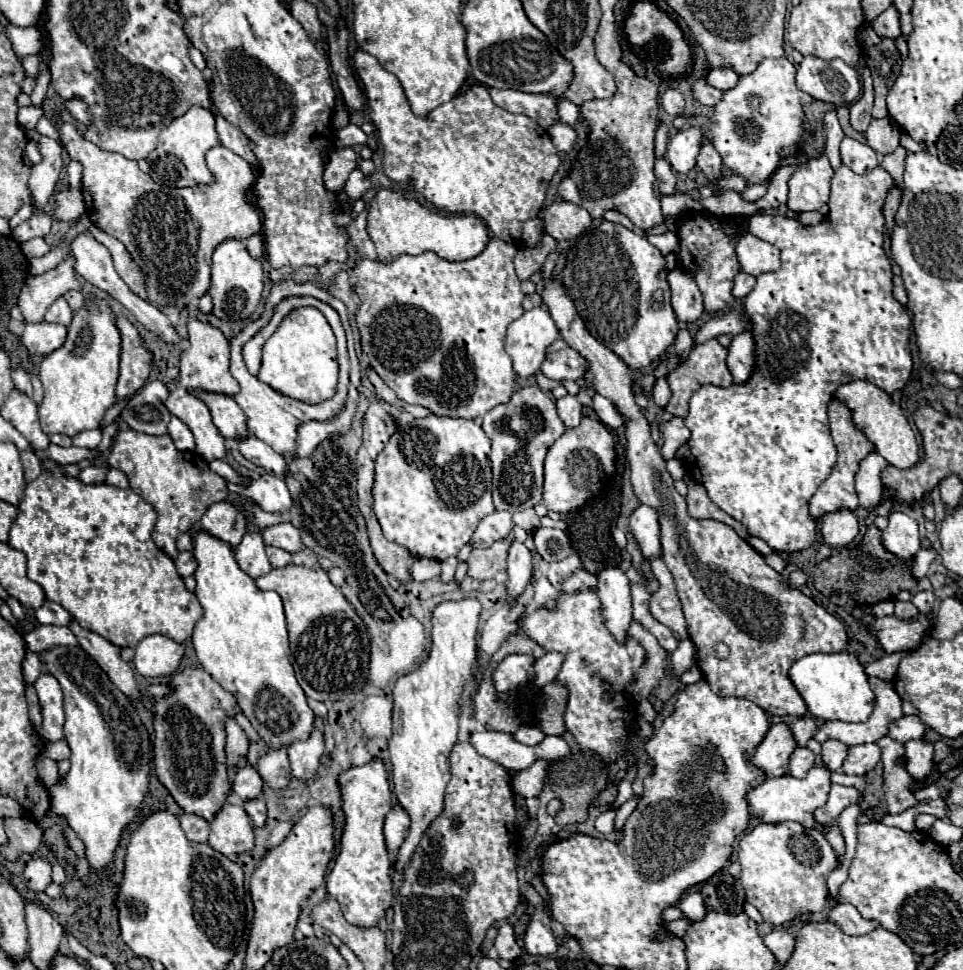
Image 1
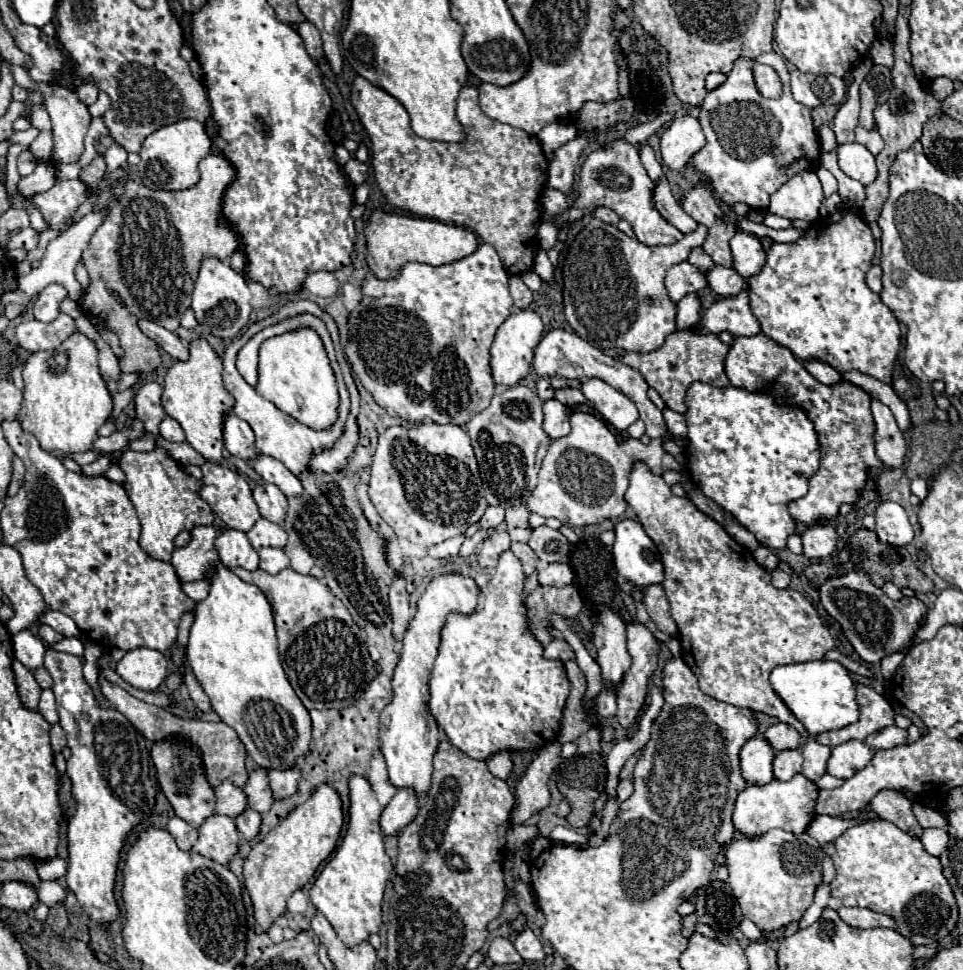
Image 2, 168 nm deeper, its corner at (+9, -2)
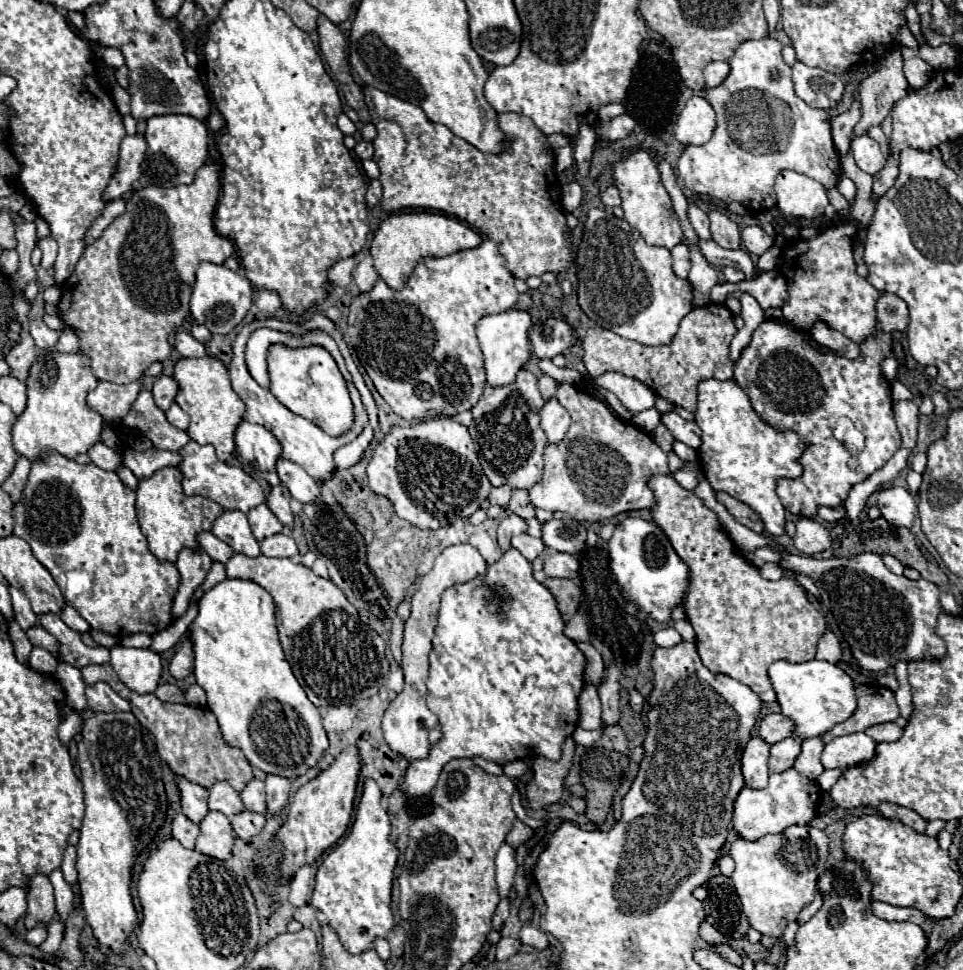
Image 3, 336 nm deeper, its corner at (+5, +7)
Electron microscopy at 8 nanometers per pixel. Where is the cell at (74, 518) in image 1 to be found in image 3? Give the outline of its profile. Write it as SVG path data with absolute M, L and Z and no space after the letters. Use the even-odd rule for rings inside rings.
M45 451L33 459L23 499L13 507L13 519L13 535L25 539L31 545L35 559L53 575L67 605L77 609L91 629L121 639L133 633L153 635L173 625L175 617L171 607L181 575L175 563L161 561L147 549L147 539L141 533L135 515L135 491L123 485L117 473L105 471L93 463L79 465L73 459L59 455L57 451ZM85 573L89 583L71 581L71 575Z

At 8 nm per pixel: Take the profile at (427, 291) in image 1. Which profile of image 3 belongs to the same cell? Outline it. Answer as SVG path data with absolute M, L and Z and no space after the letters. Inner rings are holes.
M485 239L475 249L457 251L447 257L423 257L401 291L377 279L371 291L357 295L349 305L349 345L355 349L379 395L399 417L407 421L431 419L435 415L453 417L477 405L487 385L485 363L481 363L481 347L477 343L477 319L513 309L517 297L513 275L505 269L497 243Z

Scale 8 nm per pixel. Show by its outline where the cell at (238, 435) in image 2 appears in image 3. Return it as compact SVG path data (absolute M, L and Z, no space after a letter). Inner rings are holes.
M241 421L235 431L235 445L243 459L251 461L261 471L273 471L275 461L281 457L279 441L261 425Z

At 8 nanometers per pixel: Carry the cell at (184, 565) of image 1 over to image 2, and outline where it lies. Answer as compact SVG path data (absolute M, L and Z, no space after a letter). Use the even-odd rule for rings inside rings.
M197 526L191 532L193 540L185 548L175 548L171 564L181 582L205 580L207 574L213 572L219 562L215 550L217 532L215 526Z

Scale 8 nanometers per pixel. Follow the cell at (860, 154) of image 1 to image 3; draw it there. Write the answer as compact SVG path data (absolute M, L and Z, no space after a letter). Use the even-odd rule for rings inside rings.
M859 135L851 139L851 153L855 157L855 163L861 171L875 175L877 171L881 171L887 163L879 143L875 143L869 135Z

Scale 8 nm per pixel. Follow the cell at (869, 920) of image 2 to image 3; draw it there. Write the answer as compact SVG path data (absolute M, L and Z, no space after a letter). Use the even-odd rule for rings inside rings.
M871 901L869 909L873 911L873 915L877 915L879 919L885 919L885 921L911 921L917 925L923 925L927 921L927 917L917 909L895 907L895 905L889 905L883 901Z

